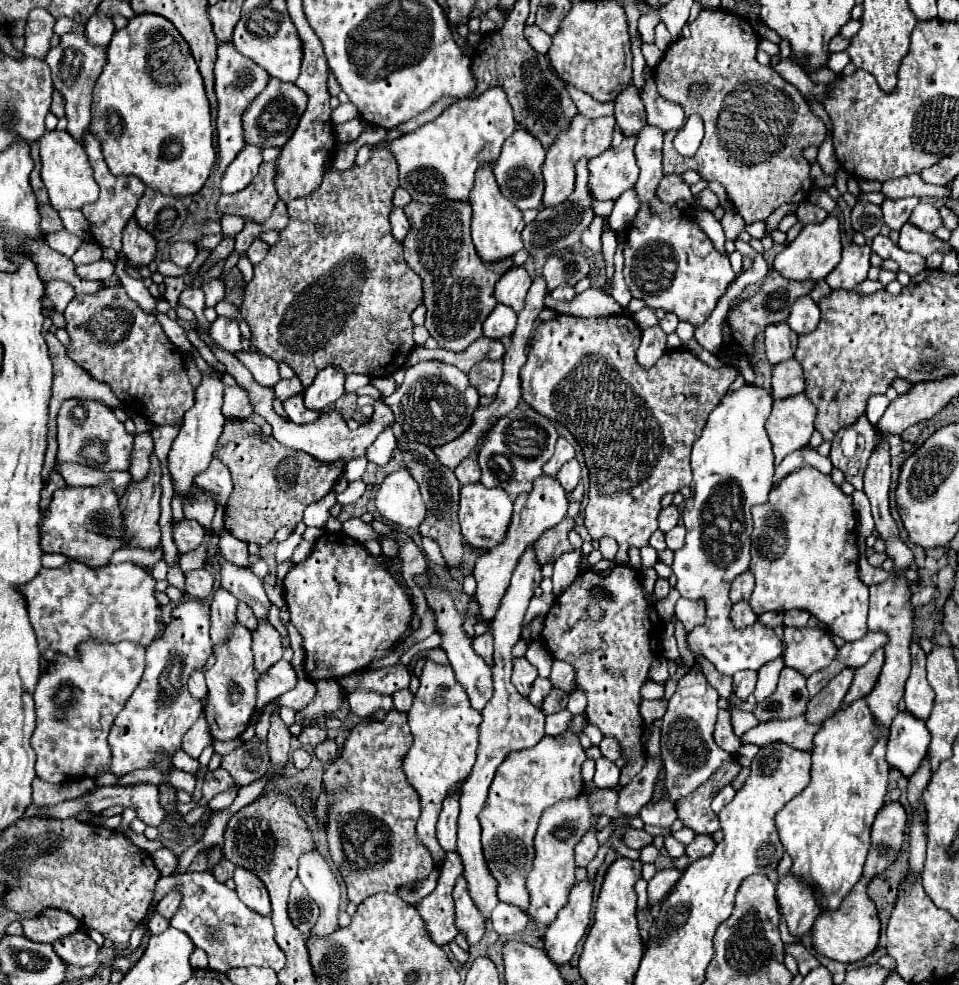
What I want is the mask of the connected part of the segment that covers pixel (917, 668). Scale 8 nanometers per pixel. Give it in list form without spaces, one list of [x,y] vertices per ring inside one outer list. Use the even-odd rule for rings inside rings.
[[[913,642],[911,644],[911,674],[907,678],[907,684],[905,684],[905,704],[907,704],[907,710],[911,710],[911,714],[915,714],[917,718],[929,718],[929,712],[931,712],[931,706],[933,706],[933,690],[927,682],[927,674],[925,674],[925,660],[927,660],[927,654],[923,652],[923,648]]]

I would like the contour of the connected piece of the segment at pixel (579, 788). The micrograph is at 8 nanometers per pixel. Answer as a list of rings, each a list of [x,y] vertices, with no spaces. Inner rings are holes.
[[[559,734],[545,736],[533,748],[511,752],[497,768],[487,802],[479,814],[479,822],[483,828],[483,852],[491,874],[495,874],[499,882],[497,894],[501,902],[509,902],[527,910],[529,898],[525,890],[525,876],[527,870],[531,870],[531,858],[535,856],[533,836],[541,812],[557,802],[583,794],[585,784],[581,778],[581,764],[585,760],[587,756],[579,744],[579,738],[573,734]]]

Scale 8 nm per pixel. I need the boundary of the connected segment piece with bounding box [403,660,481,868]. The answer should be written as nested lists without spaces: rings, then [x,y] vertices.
[[[427,660],[421,672],[421,686],[413,698],[409,710],[409,726],[413,734],[413,746],[403,760],[403,772],[409,784],[421,796],[421,818],[417,820],[417,840],[431,852],[435,868],[443,866],[445,850],[437,842],[437,820],[445,794],[453,784],[465,780],[475,764],[475,752],[479,746],[481,714],[471,708],[469,698],[455,682],[451,666],[439,666]]]

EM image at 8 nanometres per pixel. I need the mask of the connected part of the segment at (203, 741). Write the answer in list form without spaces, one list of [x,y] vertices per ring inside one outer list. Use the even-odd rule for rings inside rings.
[[[199,718],[199,722],[183,736],[181,740],[181,748],[187,752],[187,754],[193,754],[193,758],[199,758],[203,748],[211,742],[211,734],[209,734],[209,726],[205,722],[205,718]]]

